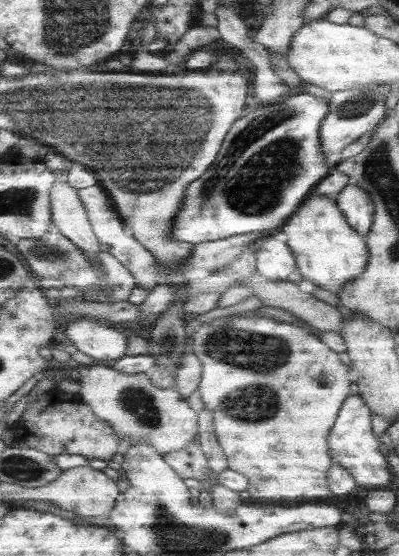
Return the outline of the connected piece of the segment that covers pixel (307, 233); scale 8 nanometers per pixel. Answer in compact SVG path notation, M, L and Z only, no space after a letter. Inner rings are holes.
M311 194L282 227L288 235L289 247L295 254L298 272L315 286L336 293L361 275L369 250L366 238L347 221L337 202L321 194Z

